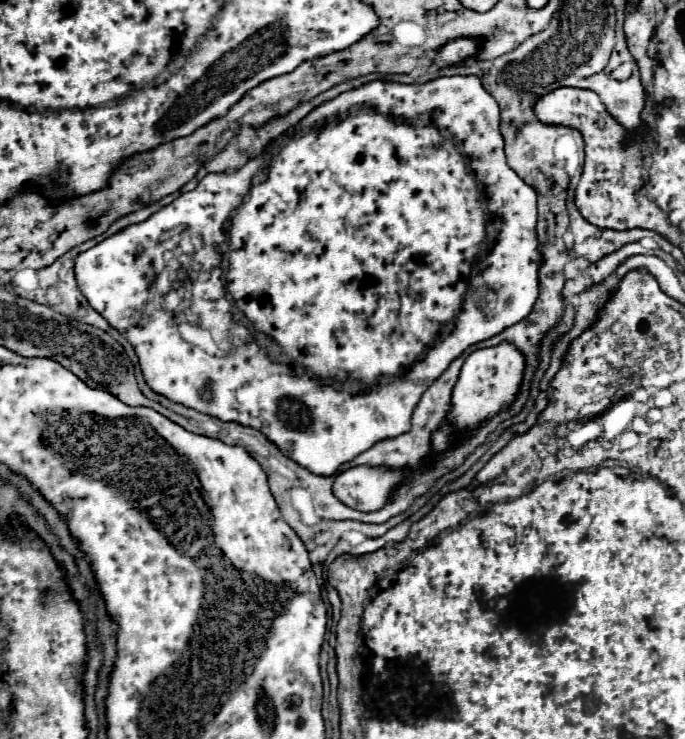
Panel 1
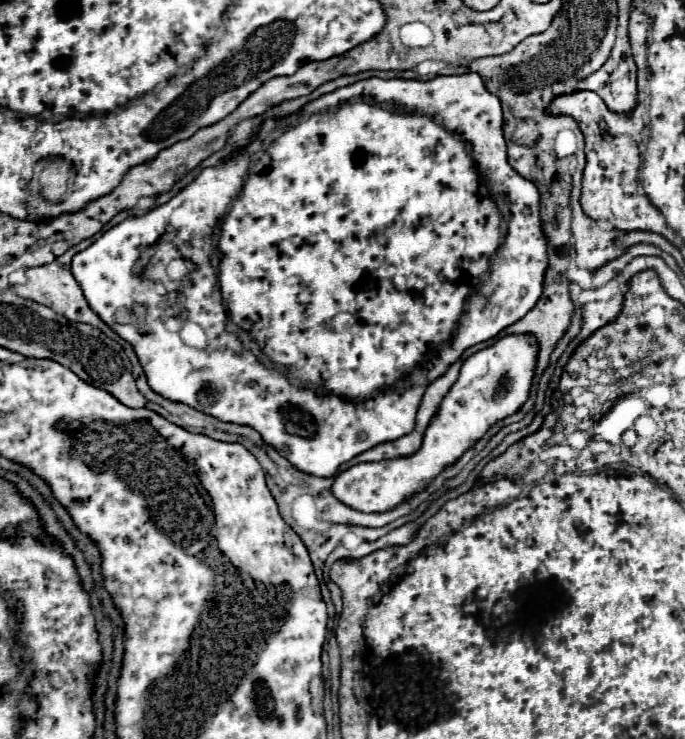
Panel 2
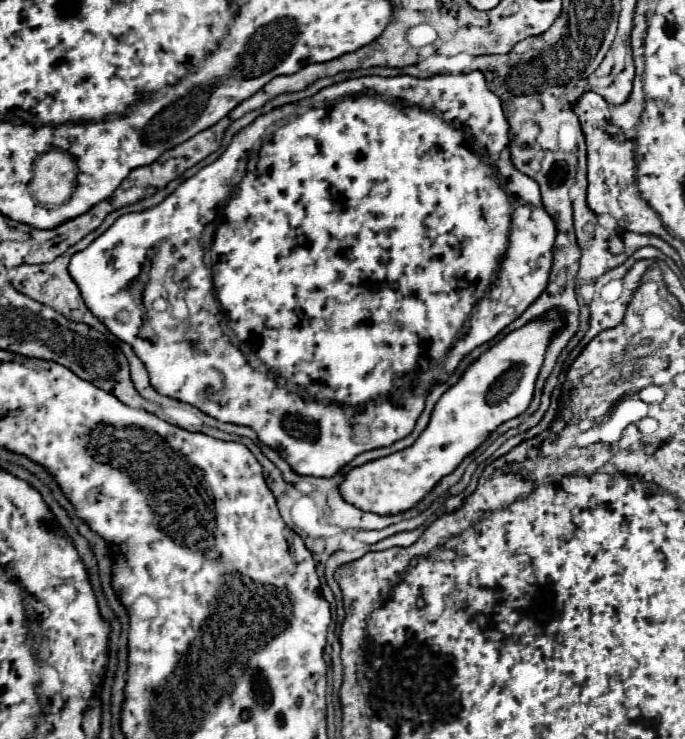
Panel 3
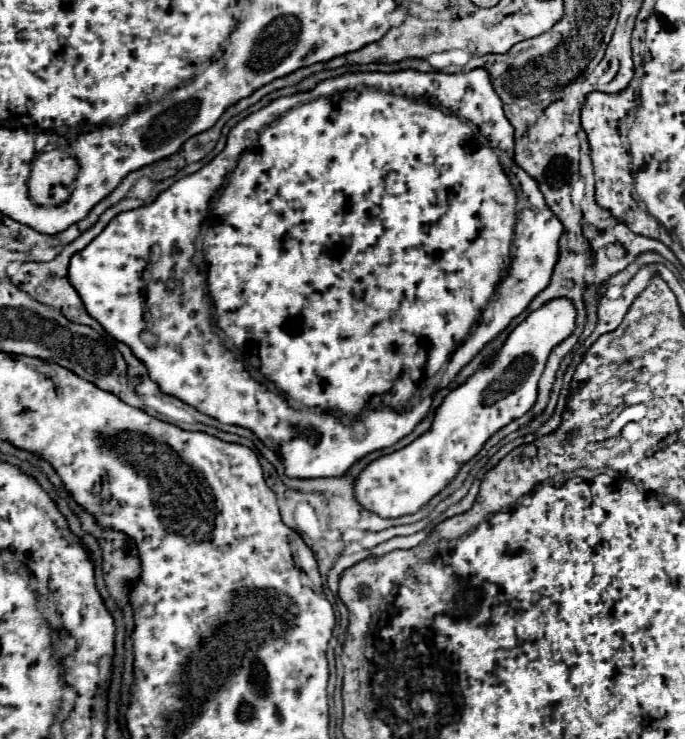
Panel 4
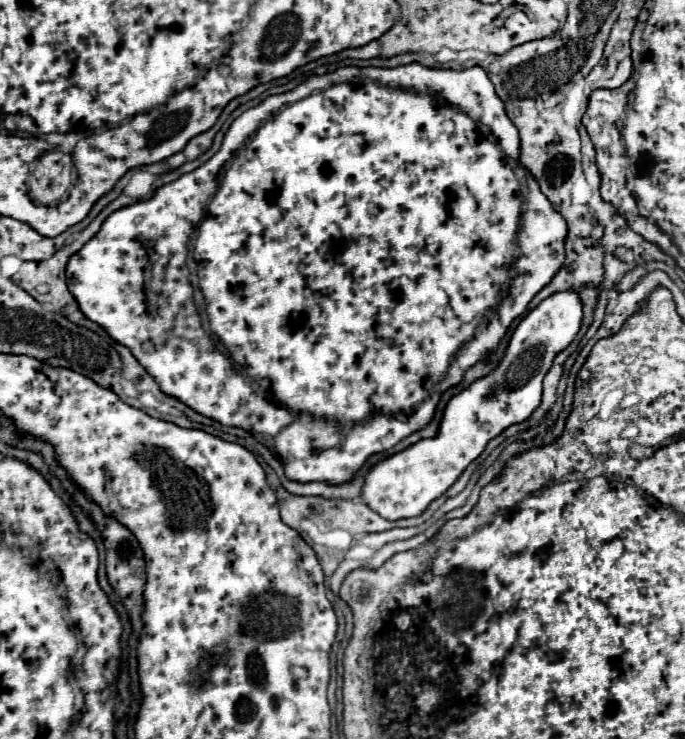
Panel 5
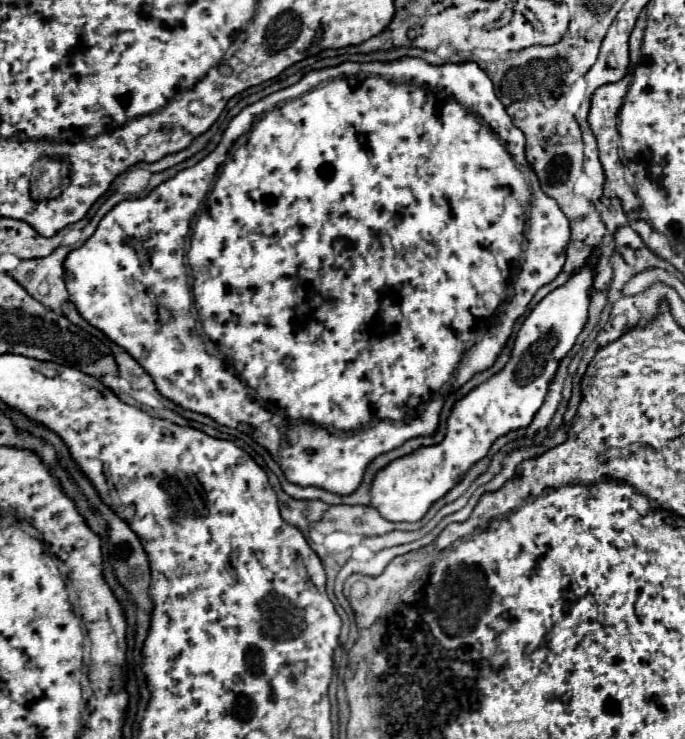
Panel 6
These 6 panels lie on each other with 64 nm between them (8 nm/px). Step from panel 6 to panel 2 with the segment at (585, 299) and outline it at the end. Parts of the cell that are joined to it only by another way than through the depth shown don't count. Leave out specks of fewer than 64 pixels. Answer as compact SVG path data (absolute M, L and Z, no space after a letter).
M510 334L496 344L472 354L460 370L460 378L438 406L436 416L426 428L422 446L410 456L398 456L380 462L364 462L342 472L332 486L334 496L360 512L388 512L428 484L468 448L472 448L496 422L518 412L528 400L540 344L534 334Z

